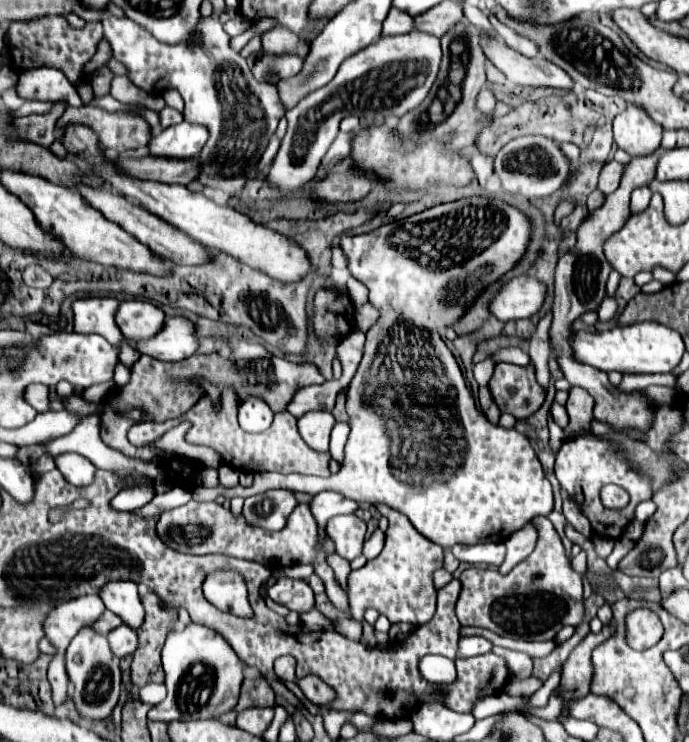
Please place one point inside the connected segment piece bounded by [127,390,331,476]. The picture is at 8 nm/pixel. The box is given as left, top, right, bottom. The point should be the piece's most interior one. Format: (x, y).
(280, 449)

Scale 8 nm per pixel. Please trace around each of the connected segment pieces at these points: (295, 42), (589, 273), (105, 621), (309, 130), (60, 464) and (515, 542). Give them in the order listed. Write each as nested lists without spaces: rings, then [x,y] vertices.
[[[276,27],[263,36],[263,50],[271,54],[283,54],[287,52],[297,52],[301,60],[307,58],[309,54],[309,44],[301,44],[301,40],[287,28]]]
[[[651,154],[651,156],[641,156],[641,158],[633,158],[631,164],[625,166],[625,174],[621,180],[621,186],[607,196],[605,204],[591,212],[591,216],[581,222],[581,226],[577,228],[577,244],[571,252],[561,254],[557,268],[555,268],[555,296],[553,296],[553,324],[549,330],[551,336],[551,346],[553,346],[553,354],[555,352],[565,352],[567,350],[567,336],[571,336],[571,322],[577,320],[581,314],[597,310],[599,304],[603,302],[605,294],[605,282],[607,276],[611,272],[611,266],[603,254],[603,240],[607,240],[613,232],[617,232],[619,228],[623,228],[623,224],[627,222],[627,218],[631,216],[629,212],[629,196],[635,188],[645,186],[653,180],[655,174],[655,164],[657,164],[659,154]]]
[[[105,610],[105,614],[95,622],[93,628],[95,628],[97,632],[101,632],[101,634],[107,634],[109,630],[113,630],[113,628],[117,628],[117,626],[121,626],[121,624],[123,624],[123,620],[121,620],[117,614]]]
[[[419,30],[381,38],[359,50],[355,56],[349,56],[327,86],[307,94],[287,112],[289,128],[283,136],[279,154],[271,164],[267,180],[277,184],[285,194],[293,194],[295,188],[303,186],[315,176],[321,158],[339,132],[341,118],[359,114],[359,118],[367,120],[385,120],[389,116],[407,114],[429,94],[439,74],[439,64],[439,38]]]
[[[65,452],[65,454],[55,456],[55,464],[61,470],[61,474],[65,476],[65,480],[75,486],[91,484],[95,470],[97,470],[85,456],[79,456],[75,452]]]
[[[527,522],[521,530],[517,530],[515,534],[511,534],[505,540],[507,556],[505,556],[505,562],[499,566],[499,572],[501,574],[511,572],[513,566],[517,566],[519,562],[523,562],[533,552],[535,544],[537,544],[537,528],[535,528],[535,524]]]

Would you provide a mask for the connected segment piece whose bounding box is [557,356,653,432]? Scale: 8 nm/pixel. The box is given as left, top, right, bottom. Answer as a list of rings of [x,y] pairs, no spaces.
[[[561,356],[561,358],[557,358],[557,362],[559,362],[561,370],[565,370],[565,378],[573,386],[581,386],[591,392],[591,396],[595,398],[593,416],[601,422],[611,424],[613,432],[619,432],[623,428],[639,428],[639,430],[649,428],[651,418],[653,418],[653,410],[651,410],[651,402],[641,392],[619,392],[615,386],[611,386],[605,372],[599,372],[597,368],[587,368],[583,364],[575,364],[575,360],[571,360],[571,356],[565,356],[565,358]]]

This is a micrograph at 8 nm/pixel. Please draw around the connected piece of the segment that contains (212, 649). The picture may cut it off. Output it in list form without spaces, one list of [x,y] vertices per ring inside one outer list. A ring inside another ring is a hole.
[[[201,624],[175,628],[169,632],[161,656],[167,696],[163,702],[149,710],[149,720],[205,720],[219,718],[221,714],[231,712],[235,708],[239,700],[239,688],[243,682],[243,668],[241,662],[237,662],[237,654],[233,652],[233,648],[215,630]],[[193,664],[205,664],[209,668],[201,676],[191,676]]]

